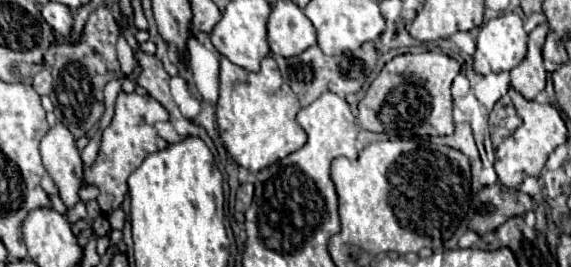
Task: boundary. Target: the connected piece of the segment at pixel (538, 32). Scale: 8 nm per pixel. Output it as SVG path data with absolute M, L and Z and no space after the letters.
M538 25L528 35L528 55L522 59L518 67L510 71L512 87L522 93L526 99L536 99L540 91L544 91L547 71L543 65L542 45L548 33L548 25Z

